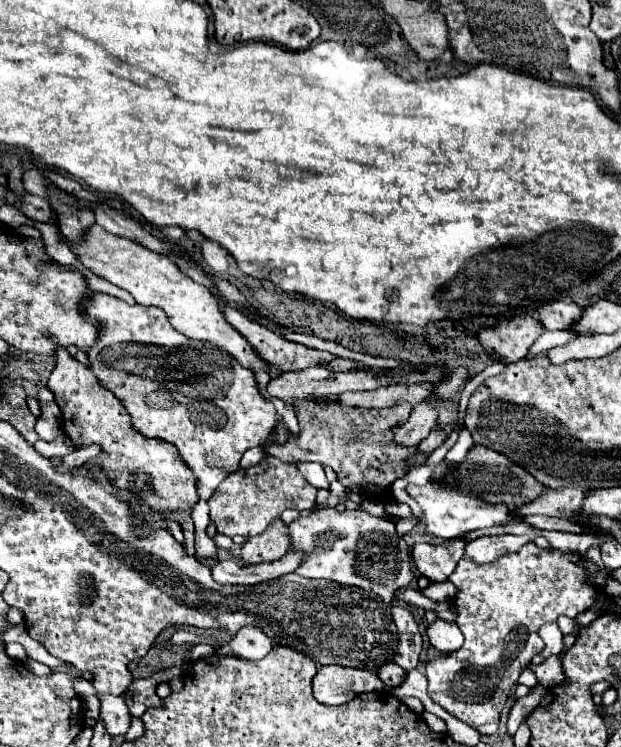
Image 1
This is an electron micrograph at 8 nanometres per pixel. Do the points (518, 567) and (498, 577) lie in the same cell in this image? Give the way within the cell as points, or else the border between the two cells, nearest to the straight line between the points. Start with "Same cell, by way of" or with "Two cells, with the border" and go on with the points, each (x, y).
Same cell, by way of (504, 564)

